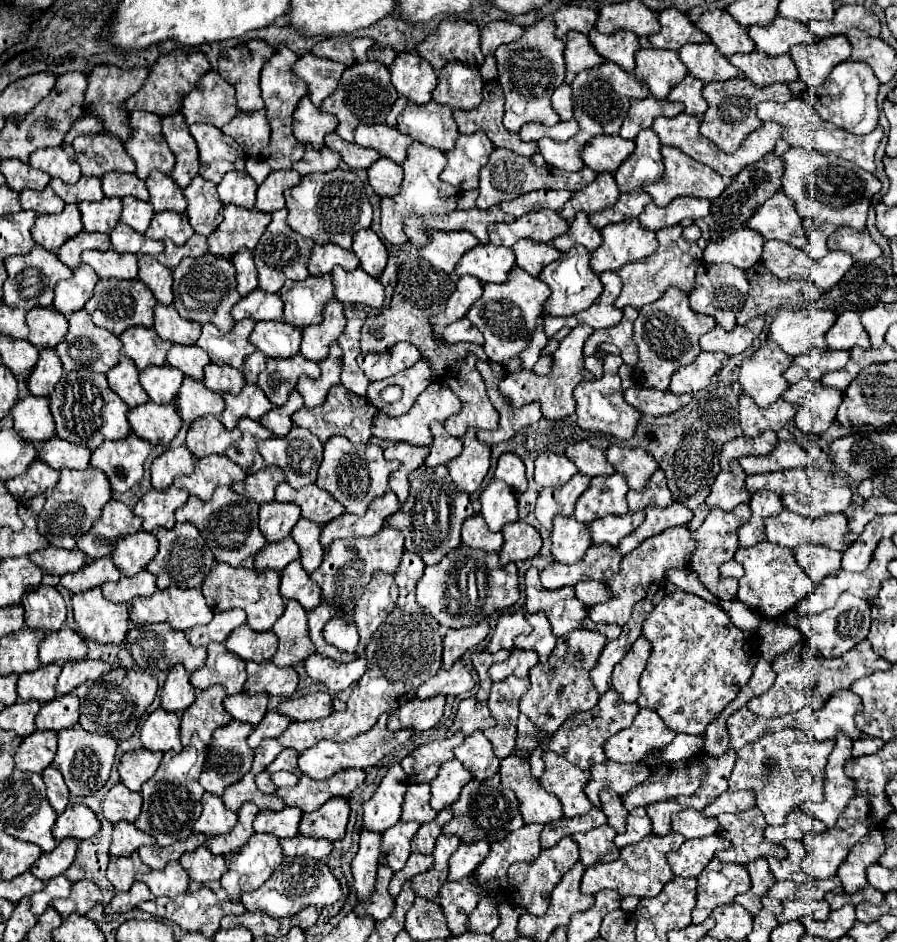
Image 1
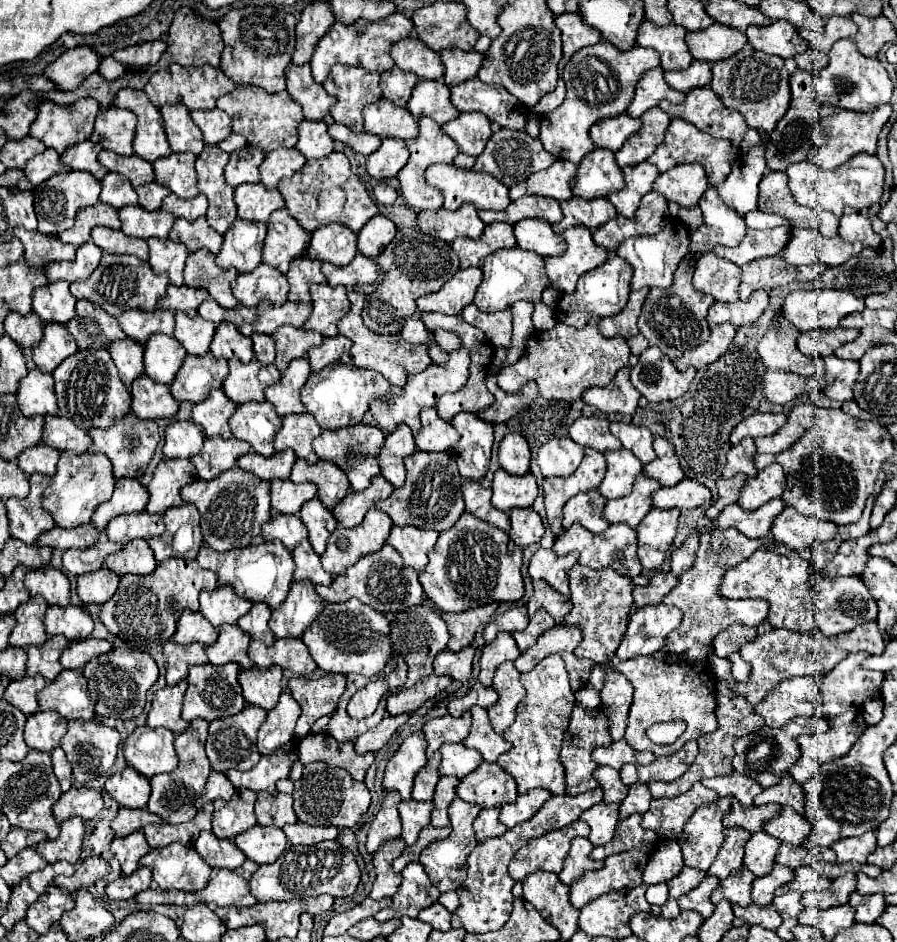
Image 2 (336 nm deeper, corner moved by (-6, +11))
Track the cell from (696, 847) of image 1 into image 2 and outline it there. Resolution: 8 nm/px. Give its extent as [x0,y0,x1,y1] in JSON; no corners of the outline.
[677,796,733,872]

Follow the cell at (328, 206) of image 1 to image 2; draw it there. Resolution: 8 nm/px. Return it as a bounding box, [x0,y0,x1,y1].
[277,152,377,232]

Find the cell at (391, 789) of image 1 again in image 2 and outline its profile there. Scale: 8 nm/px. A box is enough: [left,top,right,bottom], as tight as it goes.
[383,732,427,800]

